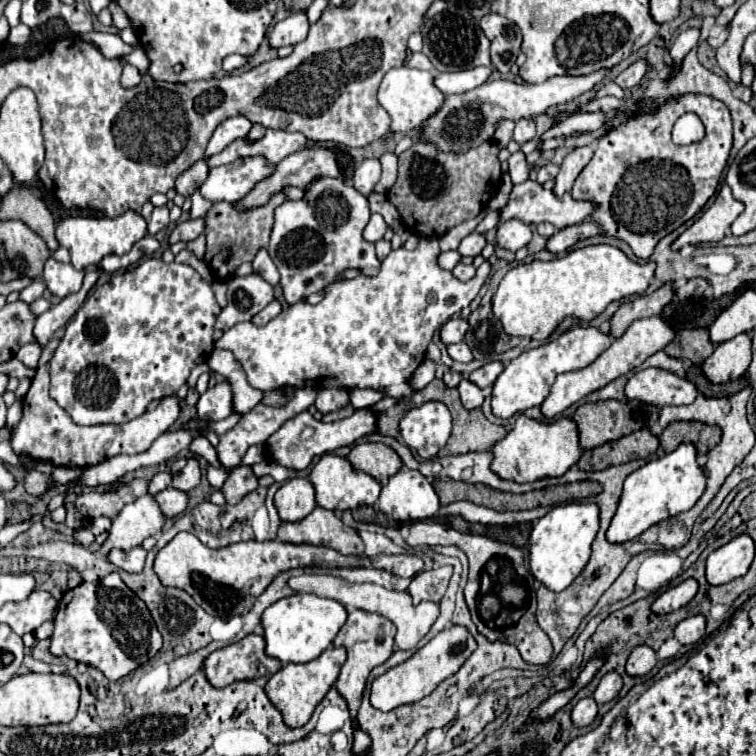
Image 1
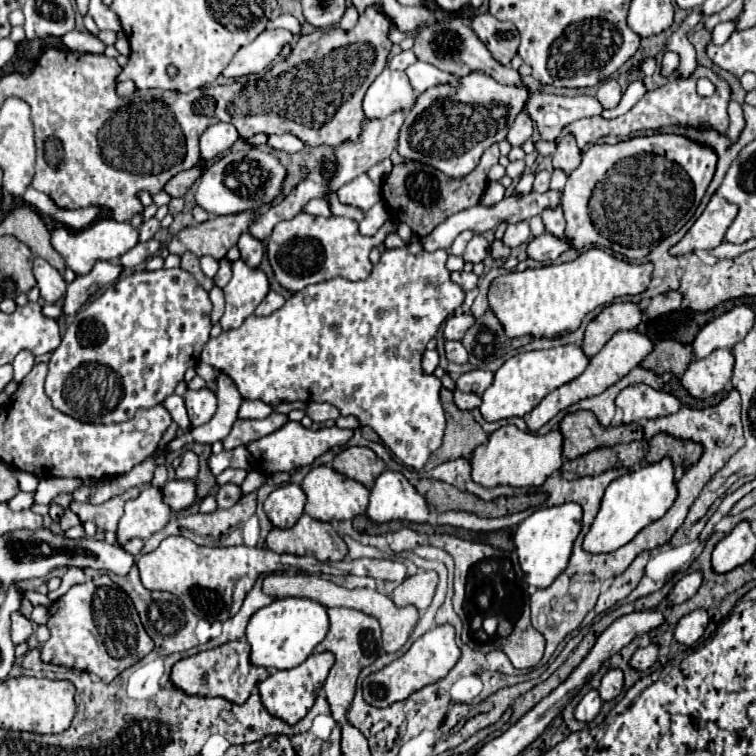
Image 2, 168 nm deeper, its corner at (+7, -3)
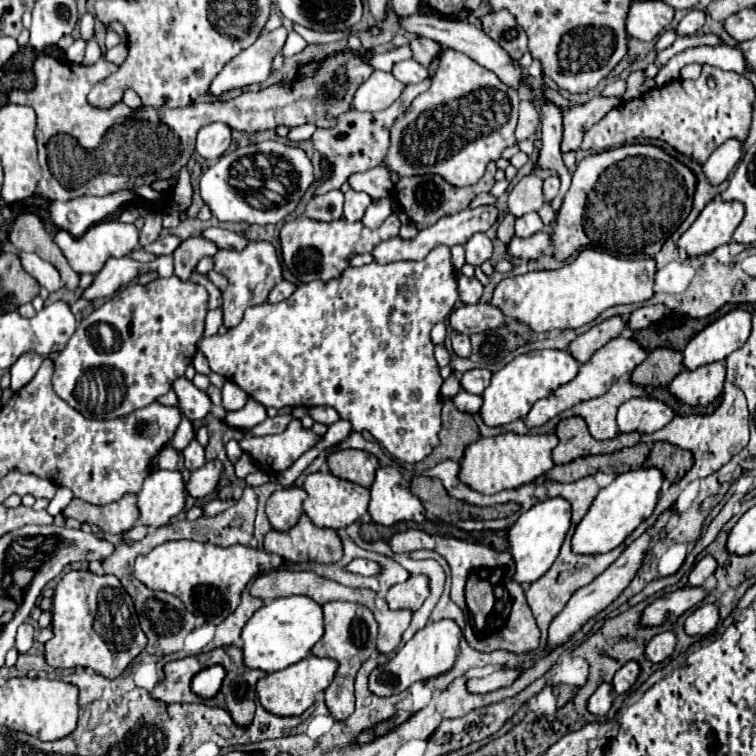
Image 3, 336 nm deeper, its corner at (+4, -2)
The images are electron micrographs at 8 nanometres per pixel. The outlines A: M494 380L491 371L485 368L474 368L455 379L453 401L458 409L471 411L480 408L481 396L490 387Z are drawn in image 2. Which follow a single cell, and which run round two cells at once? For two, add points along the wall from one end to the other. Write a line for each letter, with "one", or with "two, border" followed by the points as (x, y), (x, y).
A: two, border (455, 388), (466, 392), (473, 392), (480, 396)

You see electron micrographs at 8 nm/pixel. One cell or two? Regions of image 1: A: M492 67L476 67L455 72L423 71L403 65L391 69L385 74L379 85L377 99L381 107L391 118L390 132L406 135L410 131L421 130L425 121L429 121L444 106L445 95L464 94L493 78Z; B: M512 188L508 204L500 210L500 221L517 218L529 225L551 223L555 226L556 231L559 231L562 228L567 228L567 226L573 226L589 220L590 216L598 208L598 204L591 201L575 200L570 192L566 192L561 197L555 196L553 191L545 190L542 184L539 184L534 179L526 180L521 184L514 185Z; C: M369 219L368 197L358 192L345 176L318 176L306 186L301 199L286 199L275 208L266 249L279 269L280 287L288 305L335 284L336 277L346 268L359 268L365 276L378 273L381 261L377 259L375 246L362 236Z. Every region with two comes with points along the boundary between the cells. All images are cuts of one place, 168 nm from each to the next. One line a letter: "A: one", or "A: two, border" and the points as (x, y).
A: two, border (435, 72), (434, 81), (436, 87), (444, 95)
B: one
C: one

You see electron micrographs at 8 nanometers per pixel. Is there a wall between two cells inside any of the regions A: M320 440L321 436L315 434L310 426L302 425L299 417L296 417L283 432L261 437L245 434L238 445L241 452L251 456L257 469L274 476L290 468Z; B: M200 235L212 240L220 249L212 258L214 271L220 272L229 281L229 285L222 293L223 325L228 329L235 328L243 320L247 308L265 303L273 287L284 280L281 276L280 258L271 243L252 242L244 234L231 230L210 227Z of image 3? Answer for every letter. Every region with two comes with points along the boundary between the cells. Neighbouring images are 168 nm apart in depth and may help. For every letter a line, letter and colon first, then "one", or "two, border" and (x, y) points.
A: one
B: two, border (250, 241), (240, 250), (220, 249)

